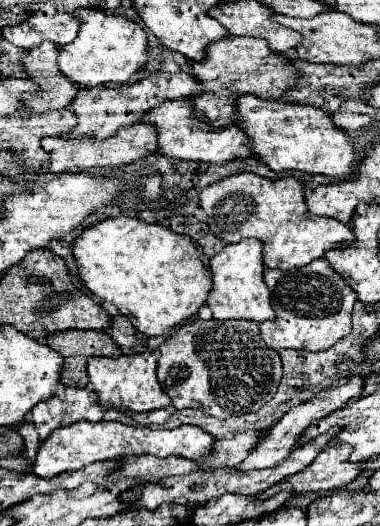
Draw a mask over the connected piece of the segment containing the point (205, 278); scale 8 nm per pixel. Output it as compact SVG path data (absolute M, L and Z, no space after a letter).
M119 215L87 227L75 239L73 253L79 265L79 275L83 283L91 289L91 293L95 293L101 301L113 303L119 309L119 313L129 317L135 329L147 337L167 335L183 321L195 317L213 289L209 269L201 261L197 245L189 241L187 235L179 235L163 225L145 223L137 217Z

